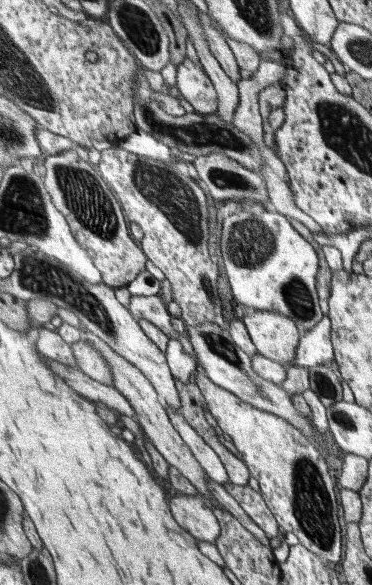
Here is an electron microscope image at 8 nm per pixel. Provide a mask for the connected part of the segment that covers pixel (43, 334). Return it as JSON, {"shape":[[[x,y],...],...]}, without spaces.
{"shape":[[[48,325],[40,327],[39,334],[35,335],[35,342],[38,344],[40,353],[44,356],[79,368],[73,345],[65,341],[54,328]]]}

